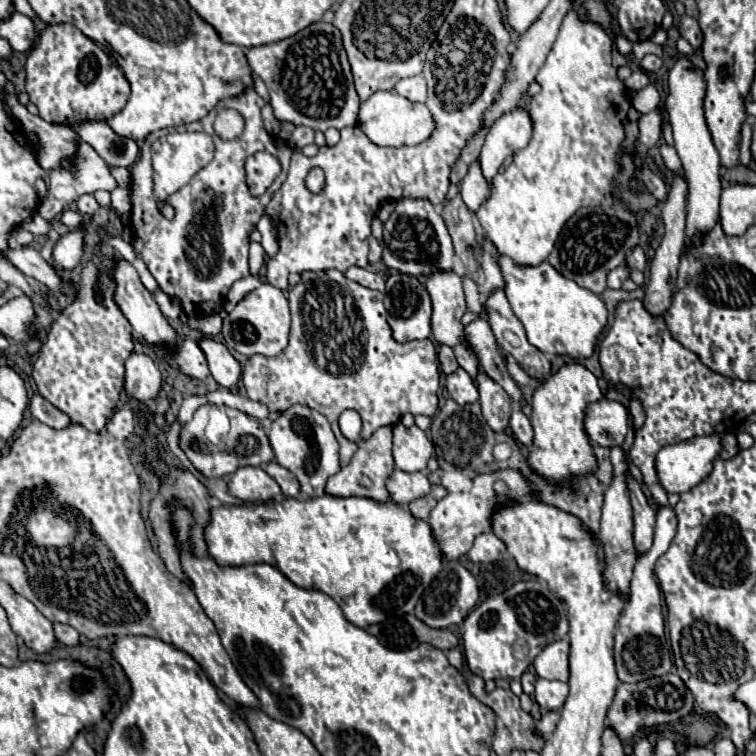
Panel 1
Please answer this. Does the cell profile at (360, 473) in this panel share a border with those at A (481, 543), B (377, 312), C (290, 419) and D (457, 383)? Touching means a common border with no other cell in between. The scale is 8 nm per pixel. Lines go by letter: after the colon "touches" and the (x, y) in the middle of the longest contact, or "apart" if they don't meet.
A: apart
B: touches (376, 430)
C: touches (328, 478)
D: apart

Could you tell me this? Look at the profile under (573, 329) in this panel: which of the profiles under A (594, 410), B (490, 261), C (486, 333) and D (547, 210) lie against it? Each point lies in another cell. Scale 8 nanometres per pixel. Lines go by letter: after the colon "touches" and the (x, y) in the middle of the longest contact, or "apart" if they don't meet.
A: apart
B: touches (501, 272)
C: apart
D: touches (520, 265)

